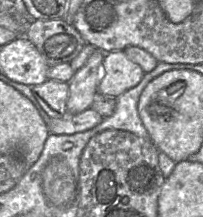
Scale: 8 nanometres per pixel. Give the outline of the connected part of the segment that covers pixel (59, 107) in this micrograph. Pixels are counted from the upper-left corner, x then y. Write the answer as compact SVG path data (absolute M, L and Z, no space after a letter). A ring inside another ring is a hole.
M48 79L40 85L32 86L32 92L50 118L59 119L67 114L68 83Z

